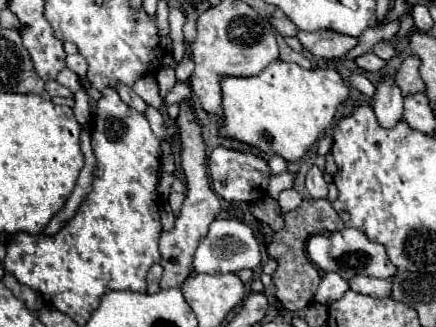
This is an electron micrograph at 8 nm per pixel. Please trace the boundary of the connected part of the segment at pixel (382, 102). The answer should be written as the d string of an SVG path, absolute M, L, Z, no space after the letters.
M380 76L374 94L374 112L384 128L392 128L402 120L402 92L392 76Z

